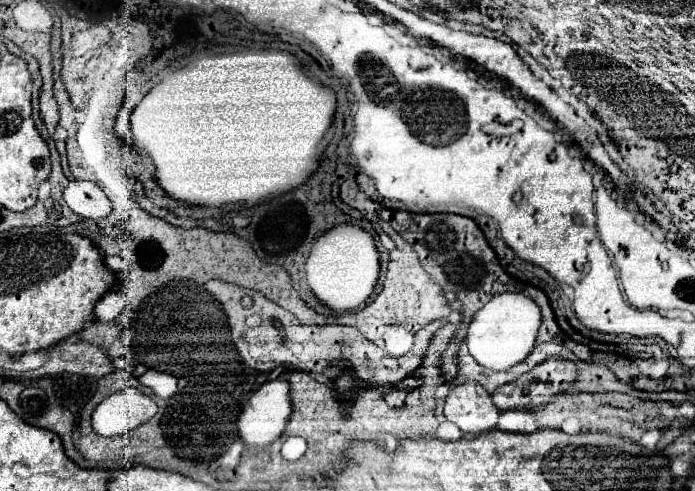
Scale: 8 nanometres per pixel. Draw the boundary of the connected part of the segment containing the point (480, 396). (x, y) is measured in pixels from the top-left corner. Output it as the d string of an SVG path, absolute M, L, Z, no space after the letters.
M467 381L451 389L445 399L445 417L455 423L467 435L481 435L497 427L499 409L493 405L491 395L477 385Z

